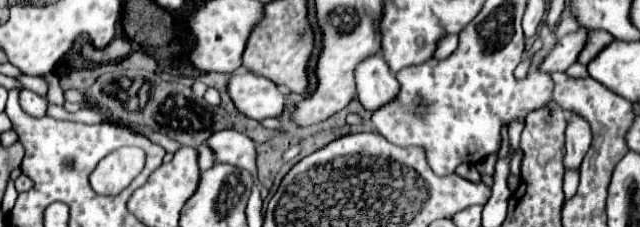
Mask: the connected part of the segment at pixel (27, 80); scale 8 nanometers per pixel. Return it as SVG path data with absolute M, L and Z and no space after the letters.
M22 75L18 76L16 79L22 84L23 88L34 91L42 97L46 97L48 84L46 84L46 81L42 80L42 78Z

